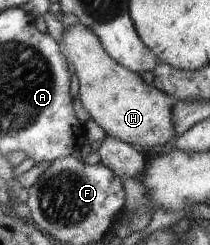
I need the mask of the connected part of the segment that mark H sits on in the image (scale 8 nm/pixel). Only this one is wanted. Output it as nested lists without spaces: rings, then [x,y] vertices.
[[[81,22],[66,29],[63,50],[68,61],[74,65],[75,71],[78,73],[79,99],[82,105],[108,136],[117,137],[131,145],[137,145],[137,148],[142,151],[176,141],[179,134],[174,120],[174,106],[181,100],[158,90],[153,84],[147,84],[137,72],[110,58],[101,40]]]

